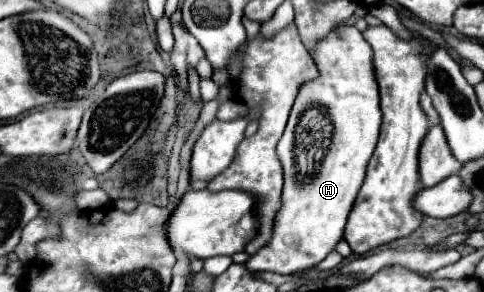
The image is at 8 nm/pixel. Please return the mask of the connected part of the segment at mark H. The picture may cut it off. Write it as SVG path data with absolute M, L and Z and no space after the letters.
M355 26L335 28L327 38L315 46L315 64L319 68L319 80L301 86L297 100L293 104L287 128L277 144L277 154L285 170L283 186L283 208L277 212L273 238L257 254L245 262L253 272L275 272L275 274L295 274L317 266L335 244L343 238L343 228L355 196L363 184L367 162L375 150L381 126L379 110L379 88L373 68L373 50L365 42L363 34Z

